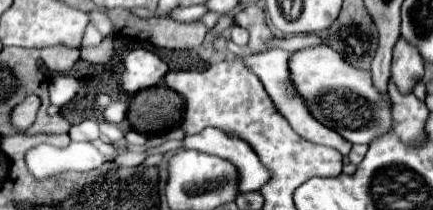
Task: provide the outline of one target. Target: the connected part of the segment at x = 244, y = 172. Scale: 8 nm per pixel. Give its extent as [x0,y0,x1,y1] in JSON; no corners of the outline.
[185,128,269,190]

